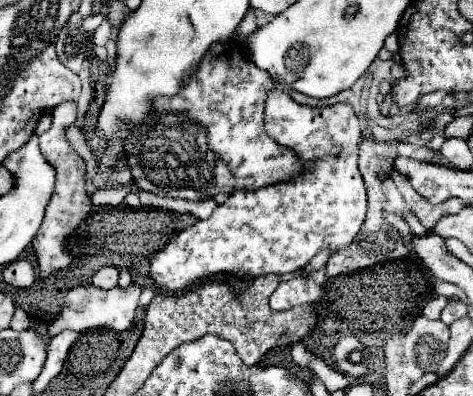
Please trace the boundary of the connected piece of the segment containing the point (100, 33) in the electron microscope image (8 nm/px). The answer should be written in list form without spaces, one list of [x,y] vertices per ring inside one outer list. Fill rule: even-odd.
[[[105,20],[93,33],[93,43],[97,46],[104,46],[112,35],[112,27],[108,20]]]

